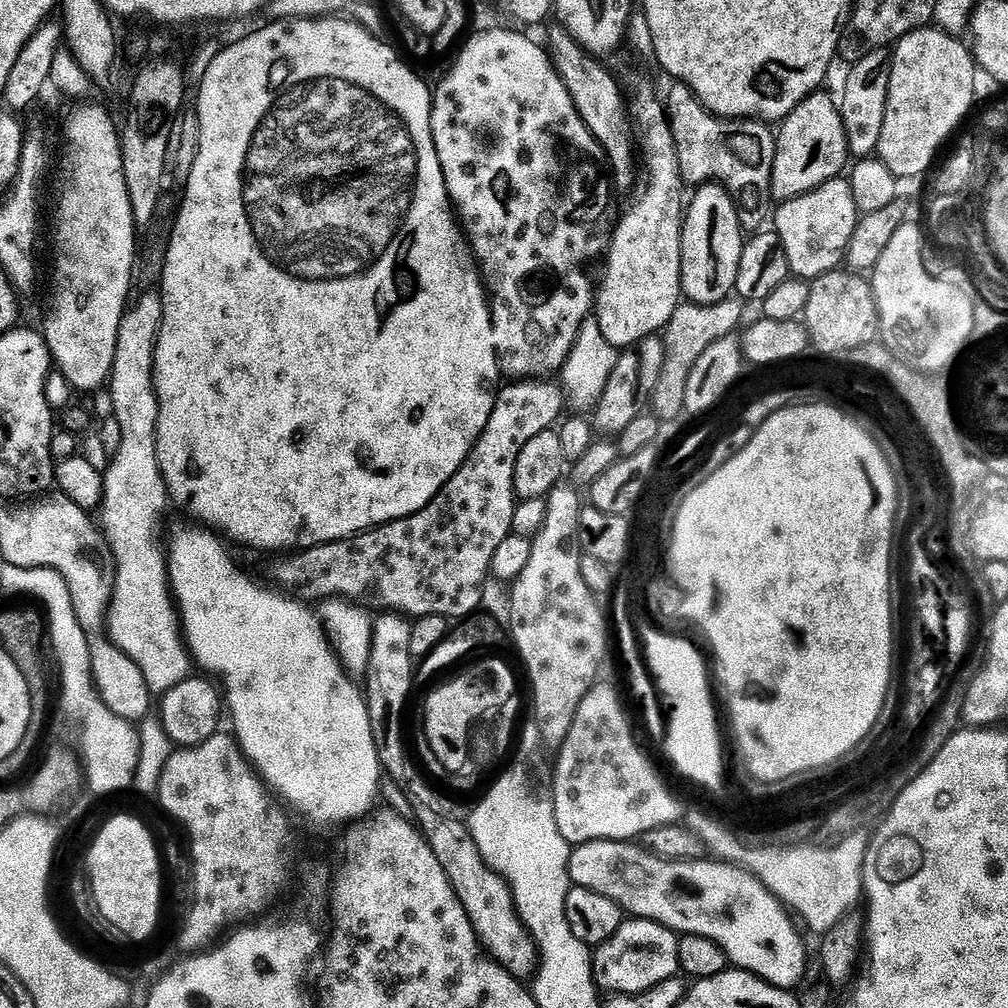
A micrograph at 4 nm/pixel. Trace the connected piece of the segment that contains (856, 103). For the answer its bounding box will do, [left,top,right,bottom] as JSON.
[839,49,892,158]

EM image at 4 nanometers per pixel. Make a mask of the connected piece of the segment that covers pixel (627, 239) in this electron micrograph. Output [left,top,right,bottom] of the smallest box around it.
[594,147,686,350]

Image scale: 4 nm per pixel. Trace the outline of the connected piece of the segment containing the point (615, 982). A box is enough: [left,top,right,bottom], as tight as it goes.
[592,919,680,996]

